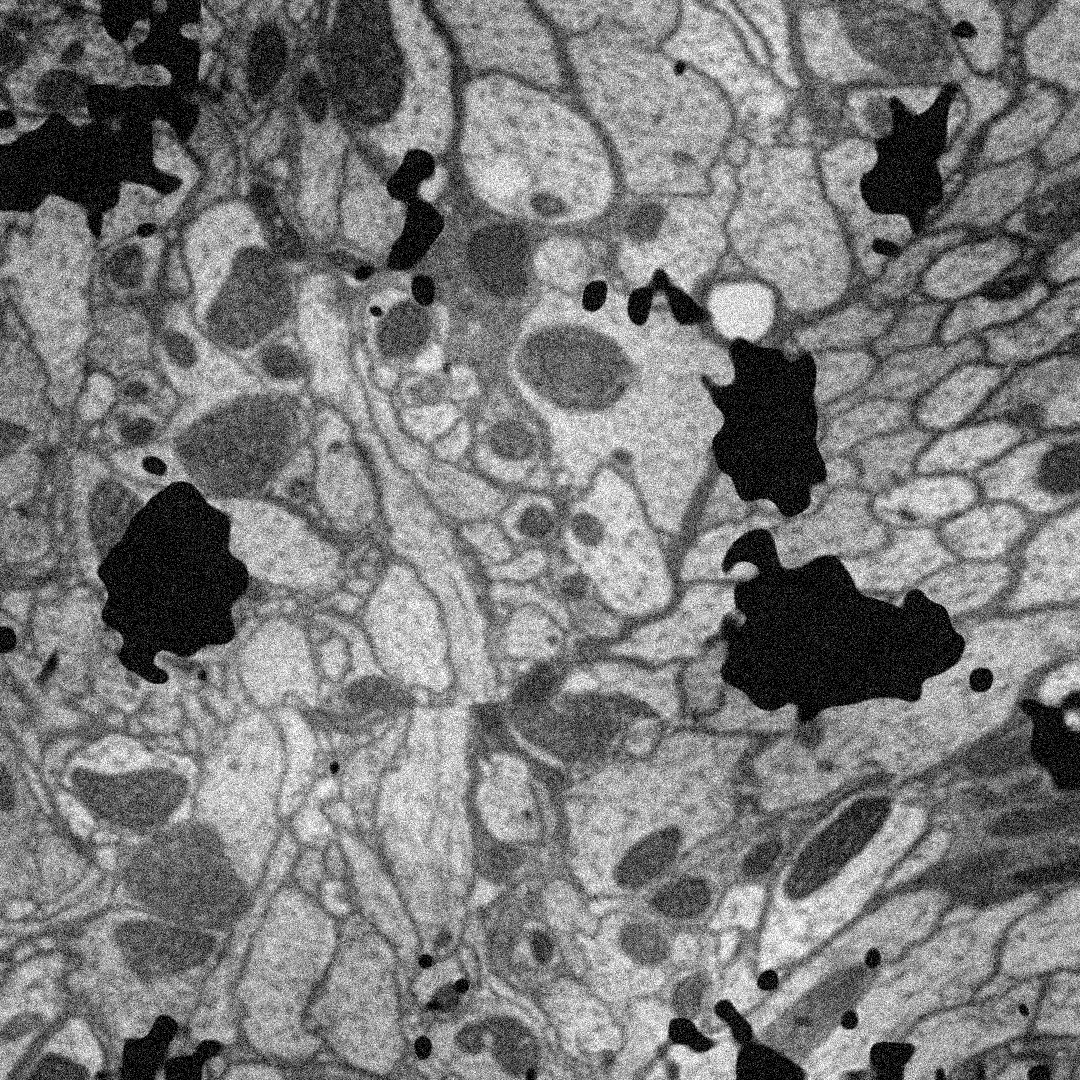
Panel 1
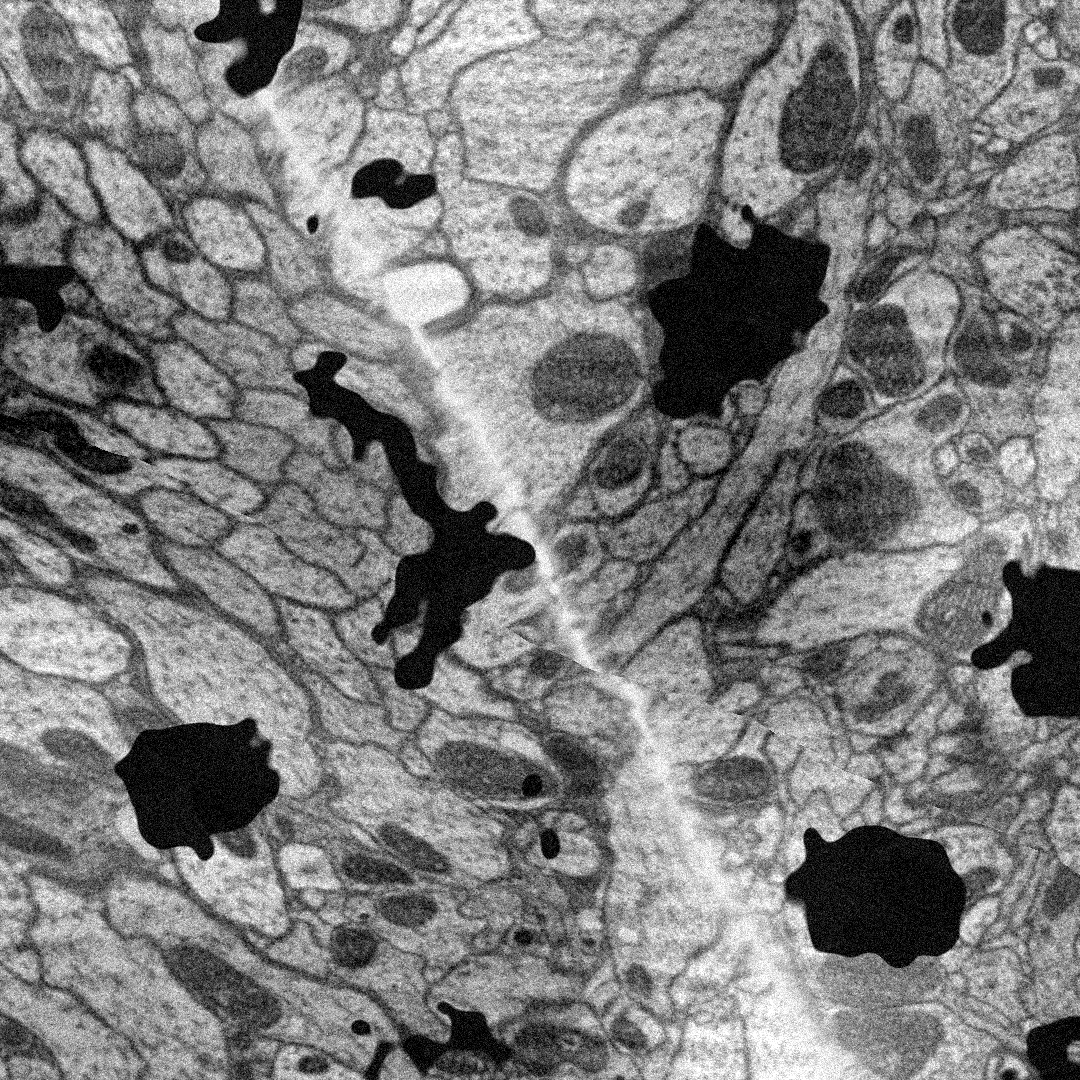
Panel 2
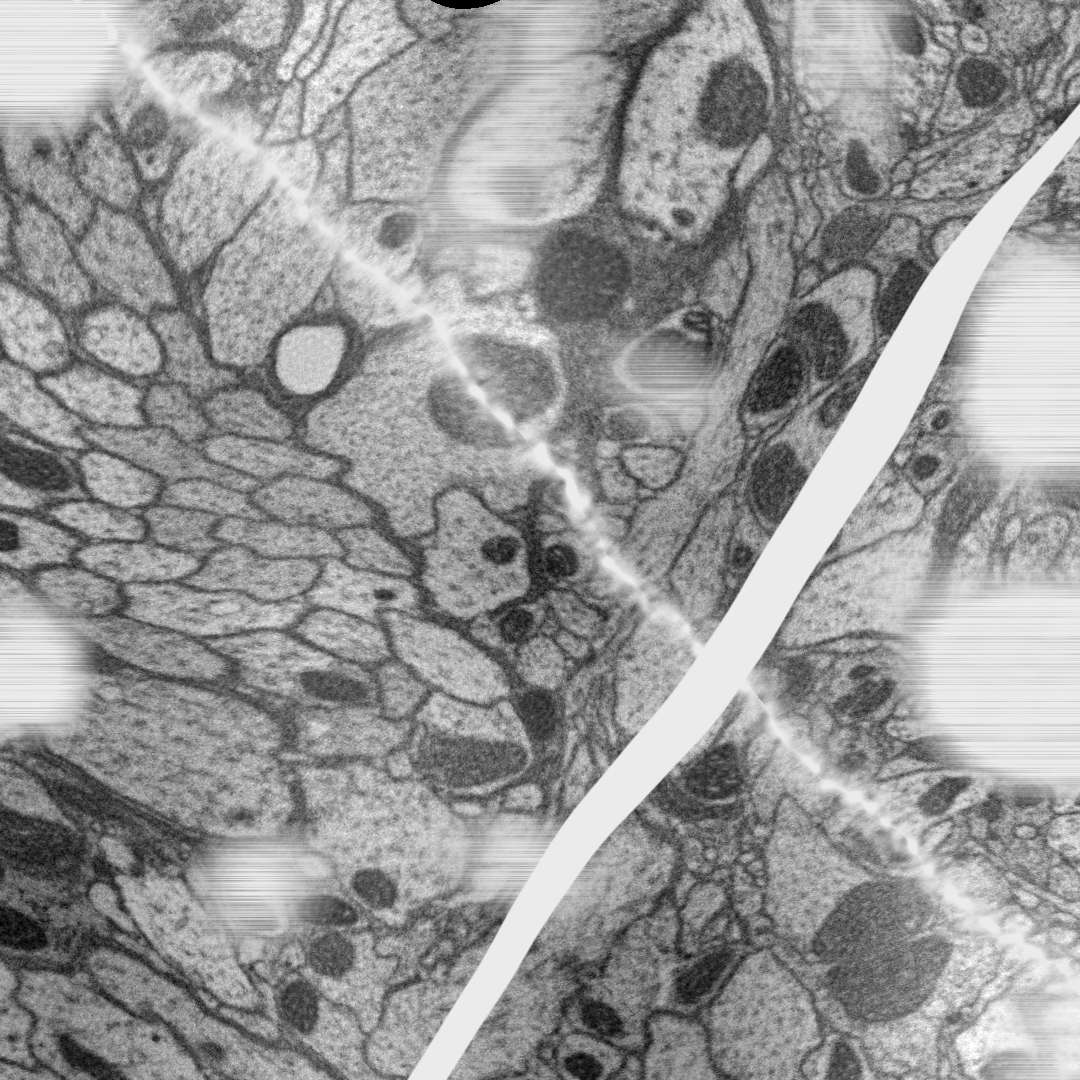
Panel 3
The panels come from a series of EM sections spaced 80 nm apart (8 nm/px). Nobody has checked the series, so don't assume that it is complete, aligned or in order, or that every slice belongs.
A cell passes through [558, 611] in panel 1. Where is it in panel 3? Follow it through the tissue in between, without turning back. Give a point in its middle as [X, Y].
[579, 649]

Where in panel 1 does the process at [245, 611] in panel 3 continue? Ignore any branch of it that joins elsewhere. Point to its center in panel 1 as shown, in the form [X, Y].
[914, 553]

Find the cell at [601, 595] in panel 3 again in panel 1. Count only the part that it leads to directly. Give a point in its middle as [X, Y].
[485, 537]

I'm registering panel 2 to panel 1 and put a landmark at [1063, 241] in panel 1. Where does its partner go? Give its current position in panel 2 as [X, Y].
[143, 181]

